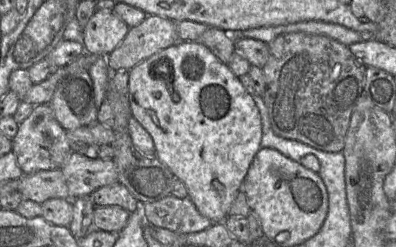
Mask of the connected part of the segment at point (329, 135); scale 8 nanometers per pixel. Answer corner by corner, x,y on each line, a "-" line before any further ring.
303,32
288,33
277,36
274,40
267,44
269,48
268,60
261,69
266,83
263,102
267,108
271,128
274,134
285,139
302,142
321,151
342,152
345,146
345,137
350,125
353,110
364,93
366,66
352,54
348,46
326,36
311,35

